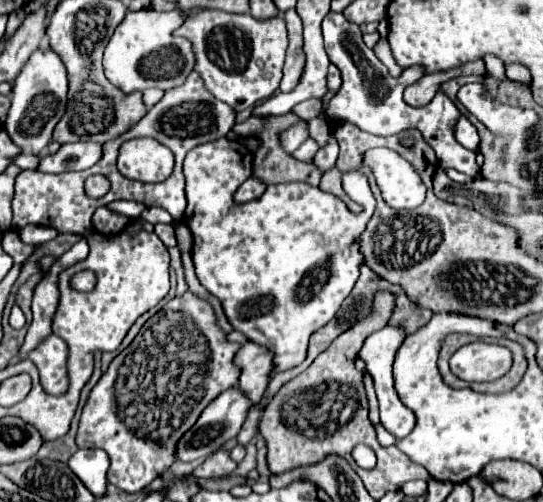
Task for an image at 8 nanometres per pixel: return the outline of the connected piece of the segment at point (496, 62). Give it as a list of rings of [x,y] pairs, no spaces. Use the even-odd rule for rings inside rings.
[[[483,56],[483,60],[487,64],[487,74],[491,74],[491,76],[495,76],[499,80],[505,78],[505,66],[497,56]]]

